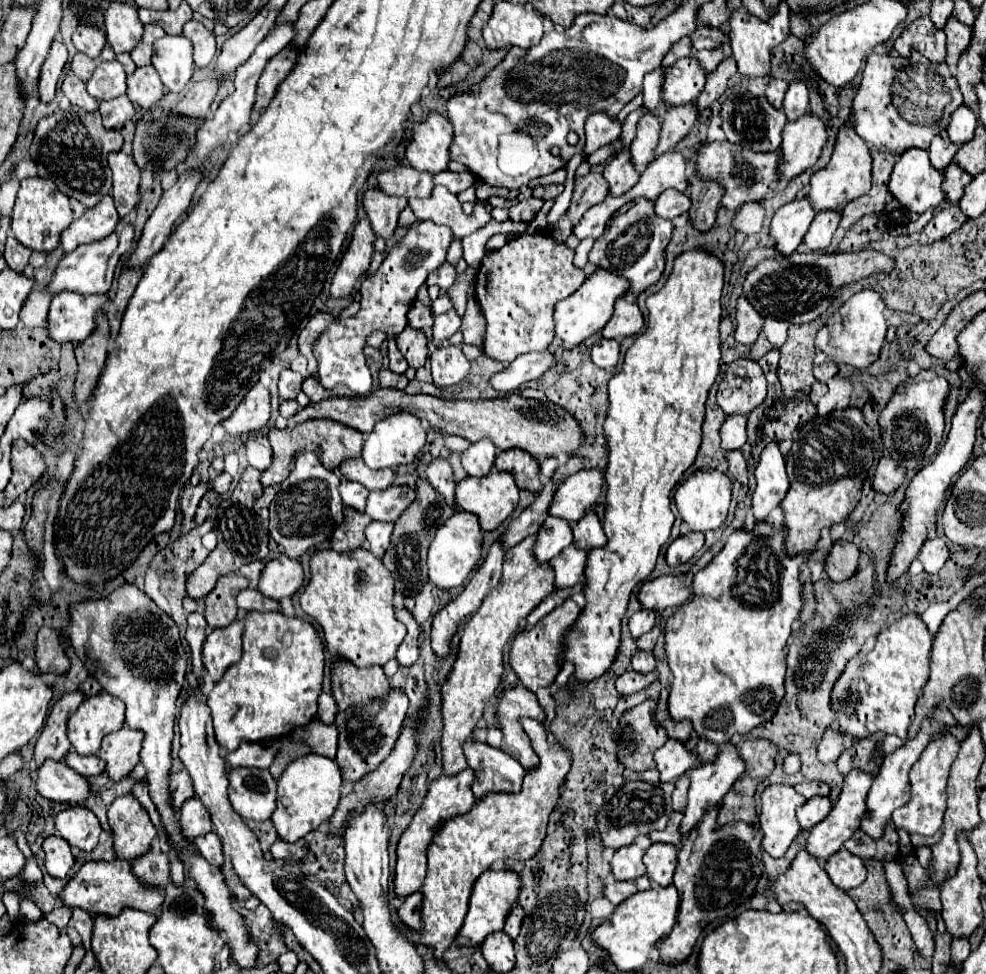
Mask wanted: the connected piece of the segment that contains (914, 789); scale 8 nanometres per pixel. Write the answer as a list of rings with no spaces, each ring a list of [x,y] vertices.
[[[953,735],[935,739],[927,745],[919,761],[911,767],[909,783],[911,783],[911,799],[893,813],[893,823],[897,829],[905,829],[907,833],[917,833],[931,837],[943,823],[943,813],[947,807],[947,779],[953,761],[957,759],[959,741]]]

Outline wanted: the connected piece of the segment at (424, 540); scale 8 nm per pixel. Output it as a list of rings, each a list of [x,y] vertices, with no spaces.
[[[417,481],[417,499],[415,503],[395,521],[395,529],[391,535],[391,545],[383,555],[383,565],[389,569],[389,573],[395,579],[395,593],[399,595],[411,595],[415,597],[421,589],[421,585],[429,583],[427,575],[427,549],[431,539],[435,537],[435,531],[455,513],[457,509],[447,507],[447,503],[433,491],[433,487],[425,481]]]

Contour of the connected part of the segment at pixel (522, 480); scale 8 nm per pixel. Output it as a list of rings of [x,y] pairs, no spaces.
[[[507,449],[497,455],[495,467],[499,471],[509,471],[515,477],[515,483],[519,489],[527,489],[531,493],[541,491],[541,481],[539,481],[539,465],[537,461],[521,449]]]

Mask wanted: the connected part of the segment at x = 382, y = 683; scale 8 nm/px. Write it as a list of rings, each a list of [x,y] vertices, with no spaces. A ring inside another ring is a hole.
[[[335,661],[331,669],[333,697],[339,711],[353,705],[369,705],[375,699],[383,699],[393,689],[381,667],[357,669],[351,663]]]

